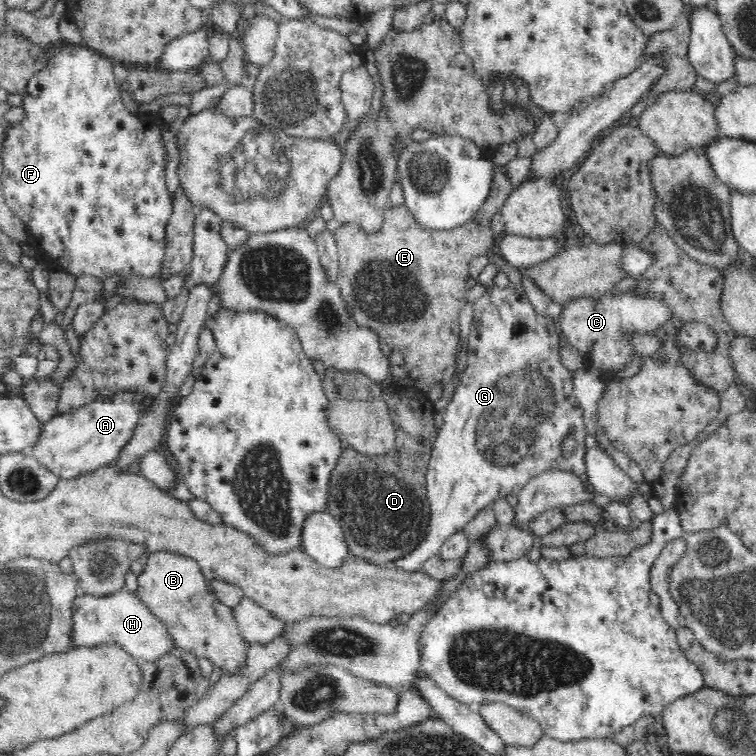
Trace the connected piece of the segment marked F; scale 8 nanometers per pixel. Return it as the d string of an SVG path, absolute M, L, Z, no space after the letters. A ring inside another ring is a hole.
M65 42L64 47L56 56L49 58L48 62L46 62L46 66L42 68L42 70L38 70L36 75L33 75L27 81L27 86L25 87L24 92L22 92L22 96L24 96L24 100L22 100L22 108L24 108L24 120L20 122L20 124L14 124L7 128L5 132L5 140L3 143L3 150L1 151L1 160L3 161L3 168L1 174L1 182L3 193L7 202L7 205L11 208L12 213L23 223L24 228L29 232L30 240L33 242L34 246L38 250L38 254L42 256L41 261L45 266L57 270L65 270L73 275L90 275L95 276L96 278L100 278L100 280L105 280L105 278L110 278L112 274L120 274L122 279L125 279L127 276L132 275L140 275L144 278L160 278L163 272L163 262L166 258L166 228L171 218L173 212L173 204L172 198L170 198L170 194L168 193L168 186L166 186L165 171L164 166L166 166L166 152L164 152L164 146L162 146L162 129L166 126L164 122L162 122L161 118L156 116L155 114L144 114L138 113L136 115L132 114L132 112L128 111L128 108L124 105L122 93L118 91L118 86L116 86L116 82L114 80L113 74L113 66L116 62L109 57L106 57L96 50L84 45L84 44L75 44L75 43L67 43Z

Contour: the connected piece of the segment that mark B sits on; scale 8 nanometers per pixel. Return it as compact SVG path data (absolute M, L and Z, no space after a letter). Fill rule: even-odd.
M149 553L146 557L146 568L138 576L137 598L160 620L173 644L211 660L224 672L238 670L244 664L248 644L241 638L233 609L218 601L195 560L170 553Z

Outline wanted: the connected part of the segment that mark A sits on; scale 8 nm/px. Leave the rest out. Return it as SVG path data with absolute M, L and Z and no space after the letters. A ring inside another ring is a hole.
M114 390L112 398L96 396L92 402L70 413L58 413L43 423L40 440L29 453L62 479L78 478L112 465L135 434L136 425L142 421L140 416L154 405L155 398L156 394L140 390Z

